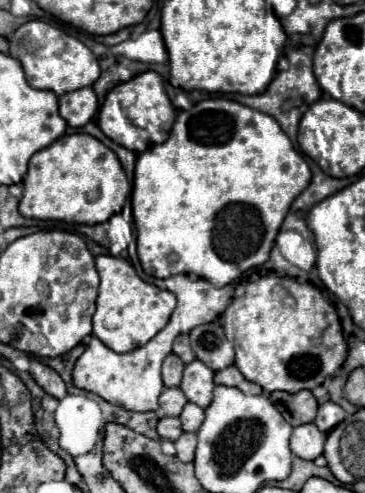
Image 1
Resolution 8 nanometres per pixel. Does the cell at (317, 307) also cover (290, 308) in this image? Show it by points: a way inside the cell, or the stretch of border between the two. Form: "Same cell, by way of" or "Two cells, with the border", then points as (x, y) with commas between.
Same cell, by way of (303, 314)

